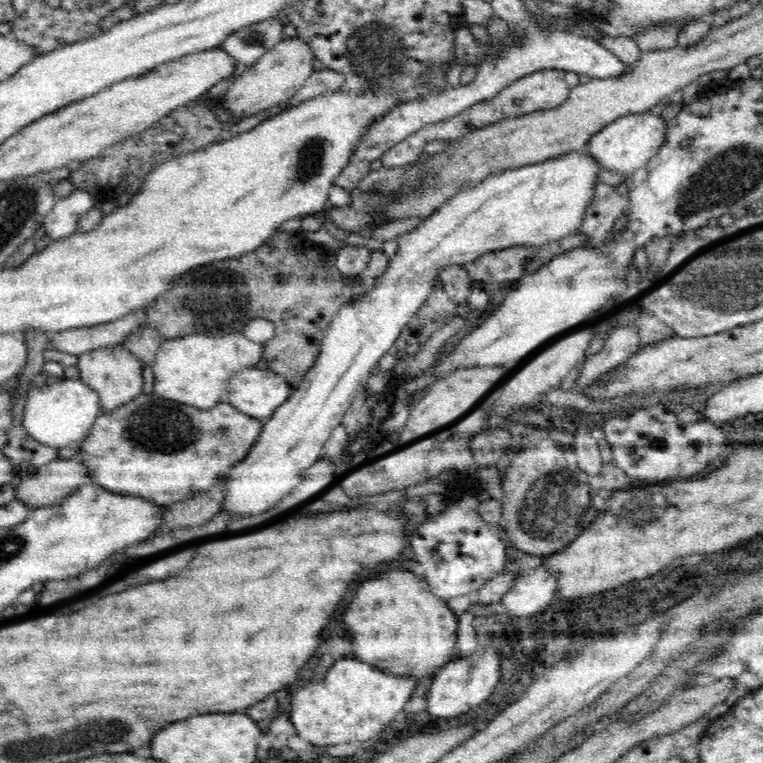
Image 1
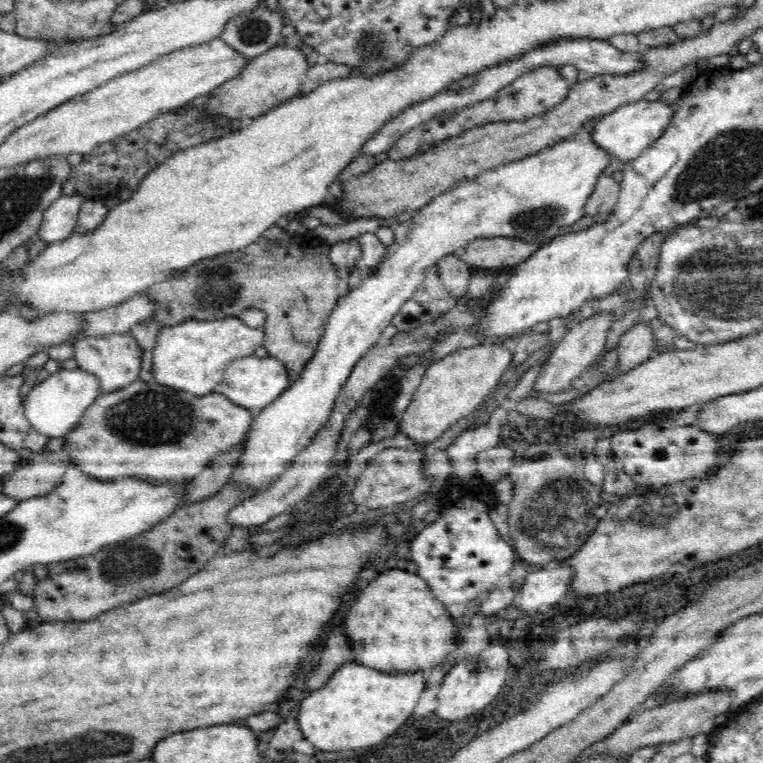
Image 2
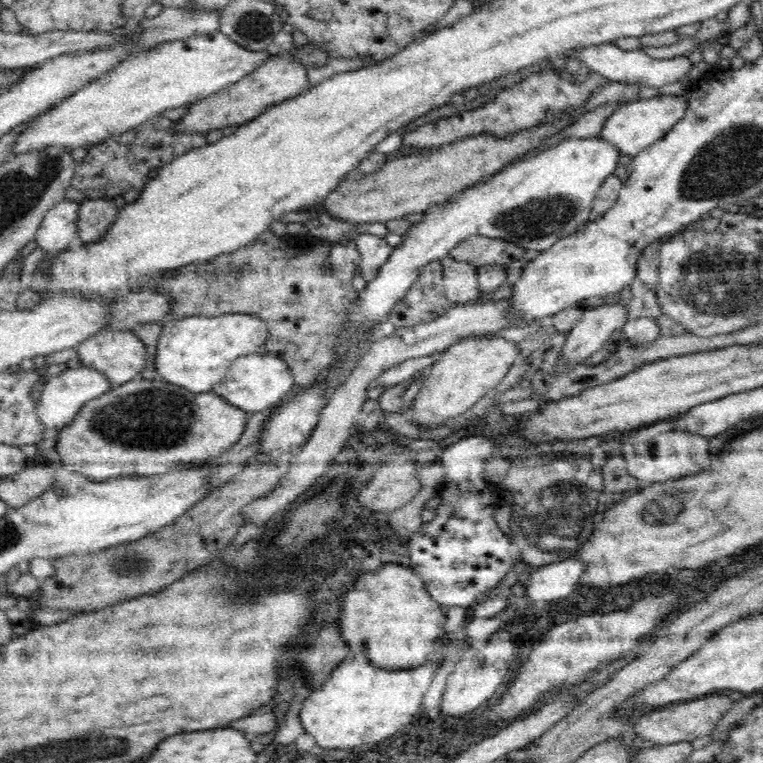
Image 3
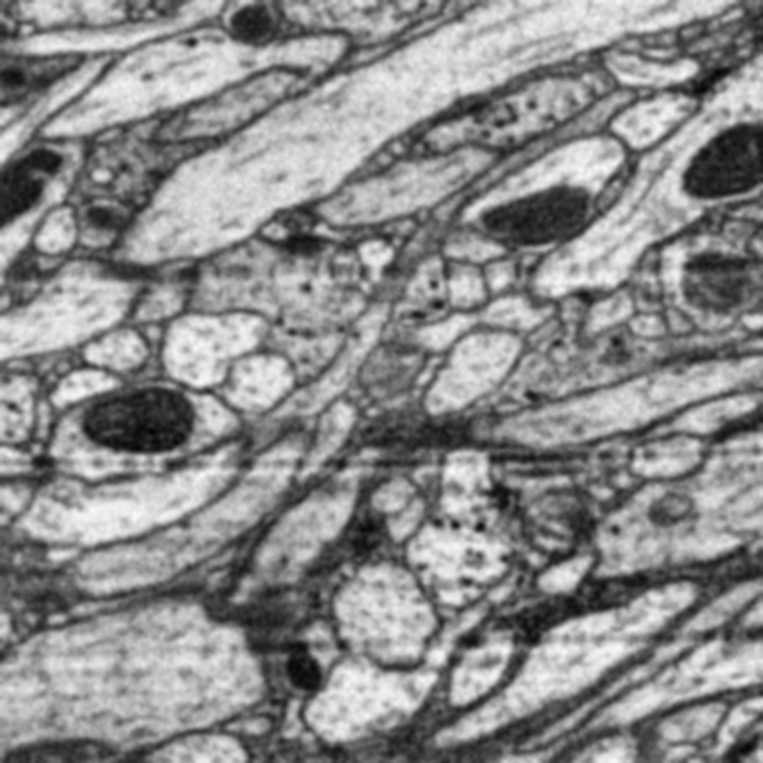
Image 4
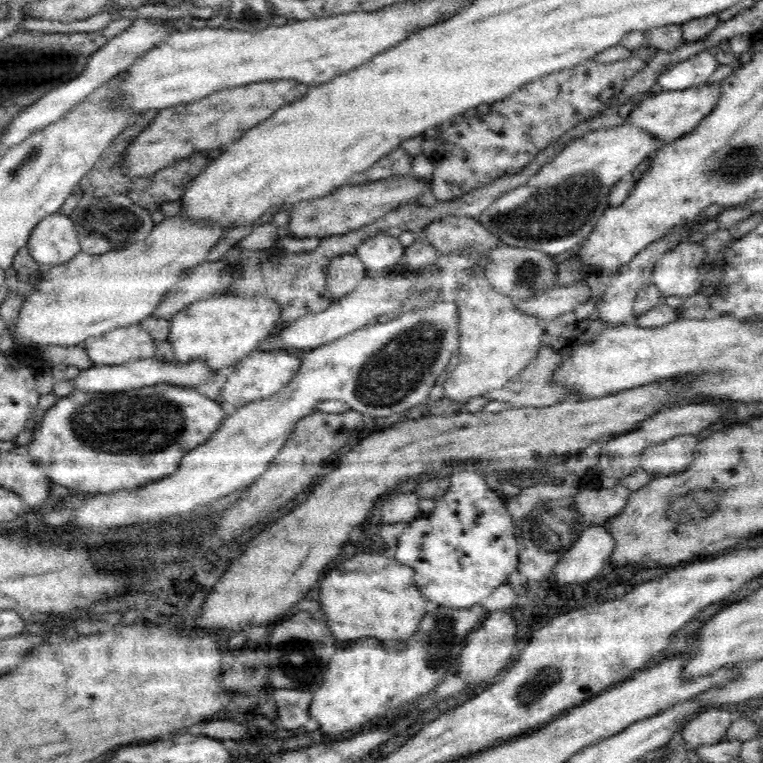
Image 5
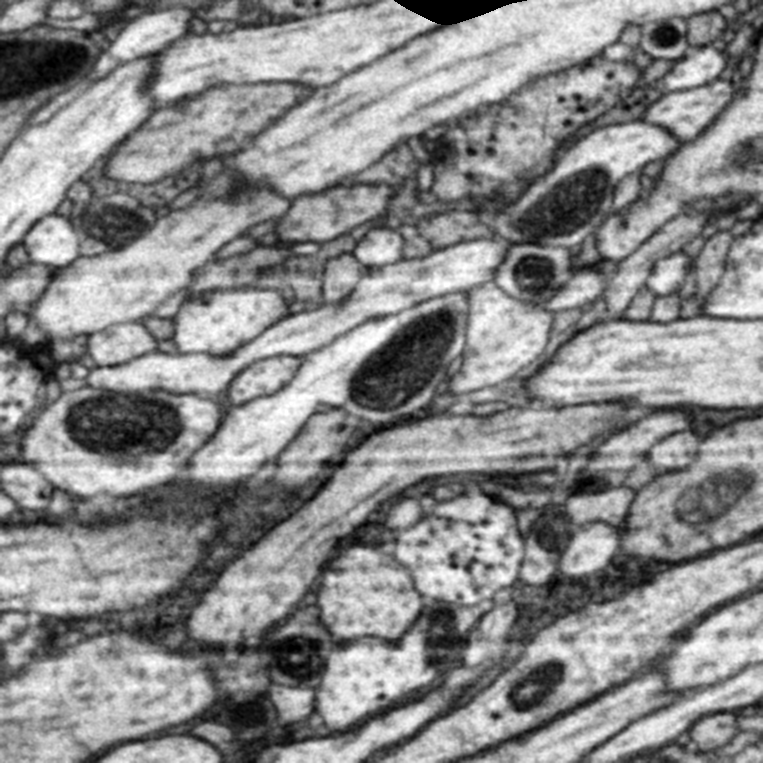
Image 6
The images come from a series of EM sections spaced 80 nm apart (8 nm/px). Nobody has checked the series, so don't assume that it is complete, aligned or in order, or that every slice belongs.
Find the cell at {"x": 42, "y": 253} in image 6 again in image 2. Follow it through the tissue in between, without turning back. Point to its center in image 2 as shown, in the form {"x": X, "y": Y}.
{"x": 59, "y": 222}

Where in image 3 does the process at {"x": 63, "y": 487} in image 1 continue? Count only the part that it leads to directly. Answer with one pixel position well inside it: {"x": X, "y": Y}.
{"x": 34, "y": 480}

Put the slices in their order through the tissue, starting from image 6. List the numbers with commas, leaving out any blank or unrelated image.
6, 5, 4, 3, 2, 1

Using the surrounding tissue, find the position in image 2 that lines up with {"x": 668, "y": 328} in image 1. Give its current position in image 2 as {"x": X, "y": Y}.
{"x": 674, "y": 339}

